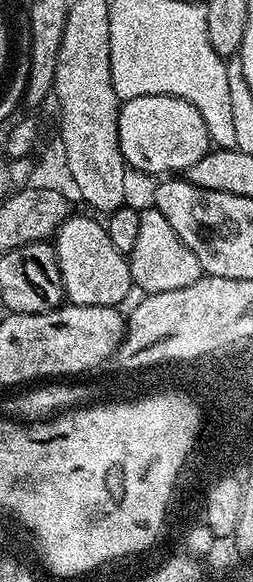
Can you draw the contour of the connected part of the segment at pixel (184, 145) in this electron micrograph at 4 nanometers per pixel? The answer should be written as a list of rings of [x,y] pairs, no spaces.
[[[143,96],[123,101],[118,114],[118,142],[129,169],[149,172],[155,178],[182,174],[210,151],[208,127],[202,114],[177,96]]]

